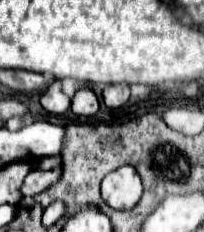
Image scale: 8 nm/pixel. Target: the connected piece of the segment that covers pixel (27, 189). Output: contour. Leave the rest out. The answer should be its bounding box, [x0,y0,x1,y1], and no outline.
[22,170,60,197]

